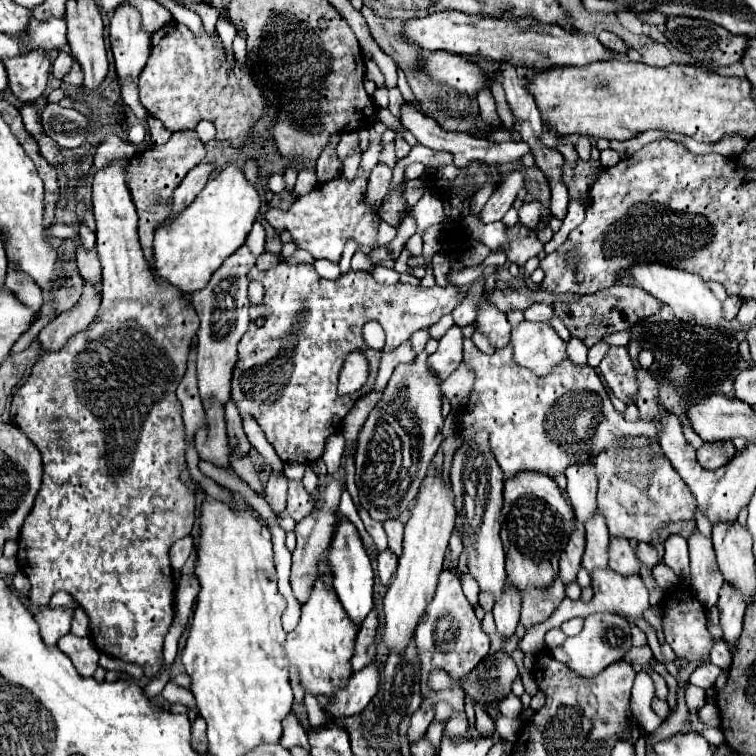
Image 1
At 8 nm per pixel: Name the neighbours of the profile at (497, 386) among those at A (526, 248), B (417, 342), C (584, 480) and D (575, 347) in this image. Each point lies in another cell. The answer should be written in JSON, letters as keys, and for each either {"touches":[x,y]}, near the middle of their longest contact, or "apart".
{"A":"apart","B":"apart","C":{"touches":[578,463]},"D":{"touches":[574,362]}}

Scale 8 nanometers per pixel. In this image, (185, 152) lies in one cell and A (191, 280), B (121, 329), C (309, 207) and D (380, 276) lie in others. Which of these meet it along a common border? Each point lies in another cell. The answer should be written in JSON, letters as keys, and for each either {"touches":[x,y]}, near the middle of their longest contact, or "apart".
{"A":{"touches":[154,234]},"B":{"touches":[133,204]},"C":"apart","D":"apart"}

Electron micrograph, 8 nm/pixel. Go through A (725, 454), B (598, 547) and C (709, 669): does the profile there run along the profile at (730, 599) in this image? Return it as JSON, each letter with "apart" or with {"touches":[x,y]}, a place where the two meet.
{"A":"apart","B":"apart","C":"apart"}

